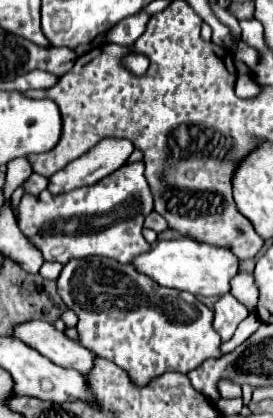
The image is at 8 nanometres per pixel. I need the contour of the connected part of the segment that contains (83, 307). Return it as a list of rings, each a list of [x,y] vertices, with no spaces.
[[[84,257],[70,259],[60,277],[58,277],[58,293],[60,299],[78,315],[78,333],[80,343],[96,353],[98,357],[114,361],[118,367],[126,369],[126,373],[138,381],[138,385],[148,383],[152,377],[166,371],[188,373],[196,369],[204,359],[220,357],[220,337],[212,329],[212,311],[200,303],[192,293],[184,293],[178,289],[168,289],[152,281],[148,275],[140,273],[134,265],[122,265],[116,259],[108,257]]]

